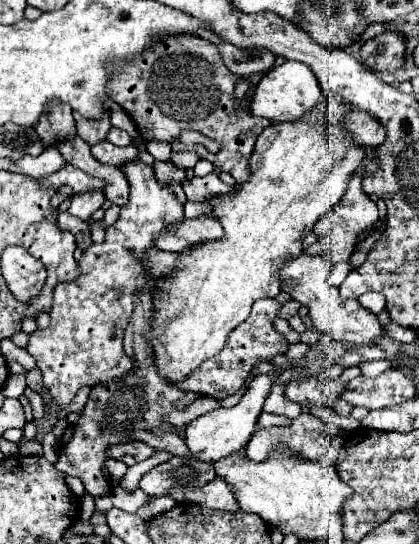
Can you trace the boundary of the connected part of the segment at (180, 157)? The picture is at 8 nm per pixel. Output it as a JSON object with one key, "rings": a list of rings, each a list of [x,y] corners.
{"rings":[[[194,151],[174,152],[171,161],[182,169],[193,168],[199,161],[199,156]]]}

